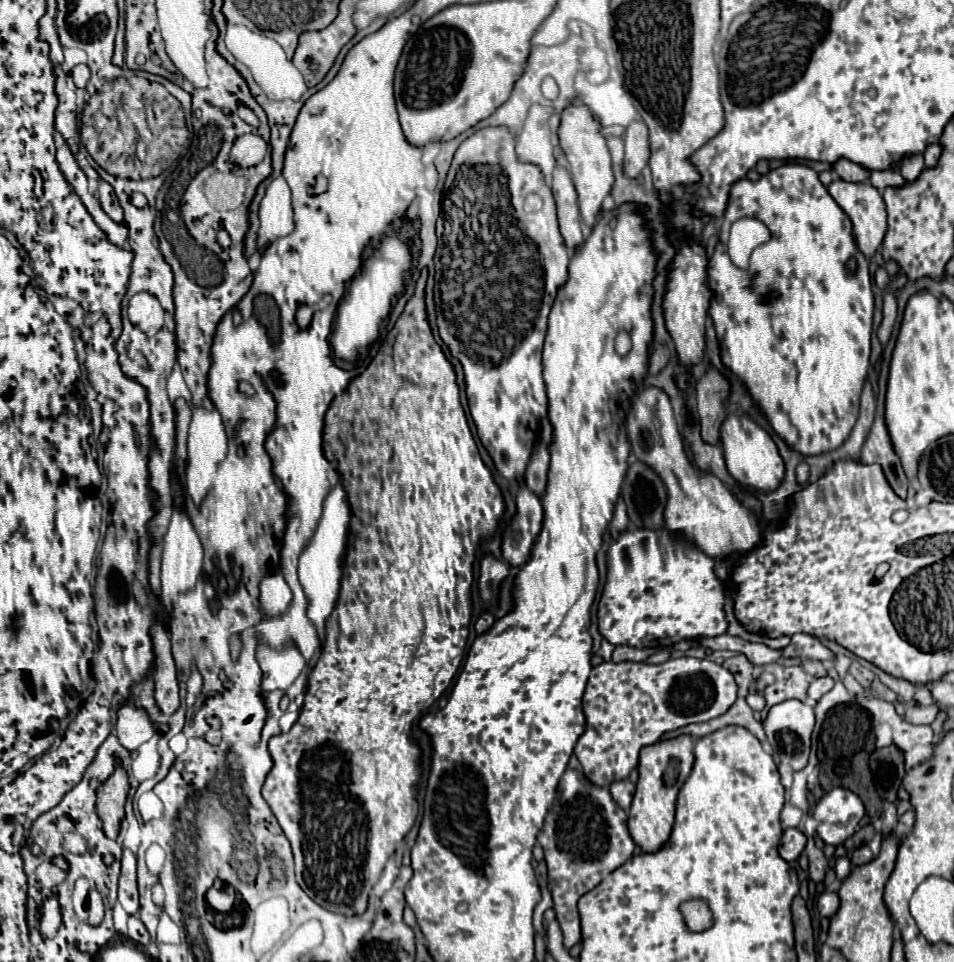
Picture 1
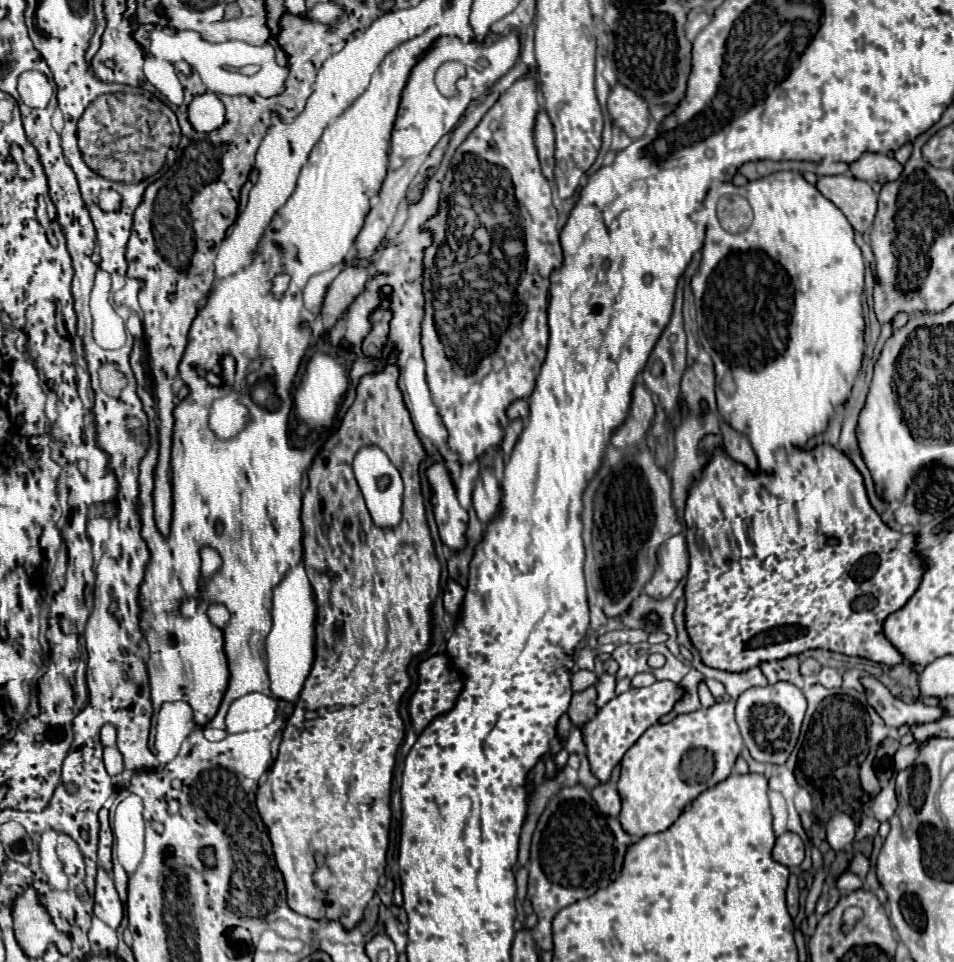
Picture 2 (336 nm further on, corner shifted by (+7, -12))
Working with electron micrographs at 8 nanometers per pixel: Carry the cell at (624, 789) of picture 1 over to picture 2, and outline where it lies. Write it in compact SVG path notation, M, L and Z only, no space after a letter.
M600 783L592 789L592 799L596 801L596 805L600 807L602 813L610 815L610 817L618 817L620 813L620 797L618 791L612 789L608 783Z

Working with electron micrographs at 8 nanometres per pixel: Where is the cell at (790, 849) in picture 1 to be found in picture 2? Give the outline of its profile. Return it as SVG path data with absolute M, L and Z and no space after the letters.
M786 831L784 835L780 835L776 839L772 857L778 863L786 865L786 867L798 867L802 863L802 859L804 859L804 843L802 843L802 839L796 833Z

